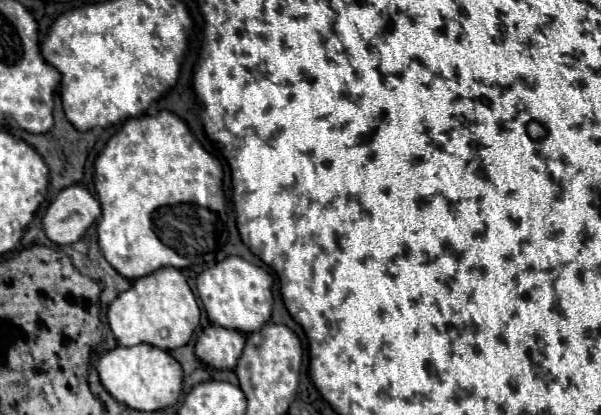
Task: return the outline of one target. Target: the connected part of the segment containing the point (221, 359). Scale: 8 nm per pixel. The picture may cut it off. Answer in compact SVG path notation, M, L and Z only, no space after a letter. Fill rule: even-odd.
M207 326L195 344L195 354L201 362L217 370L233 370L245 346L245 334L221 326Z

